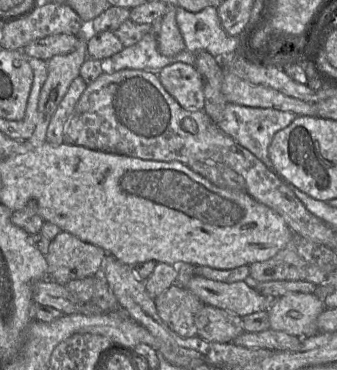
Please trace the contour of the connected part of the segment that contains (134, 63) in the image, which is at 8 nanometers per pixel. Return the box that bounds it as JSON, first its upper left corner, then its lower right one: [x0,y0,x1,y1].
[111,20,195,74]

